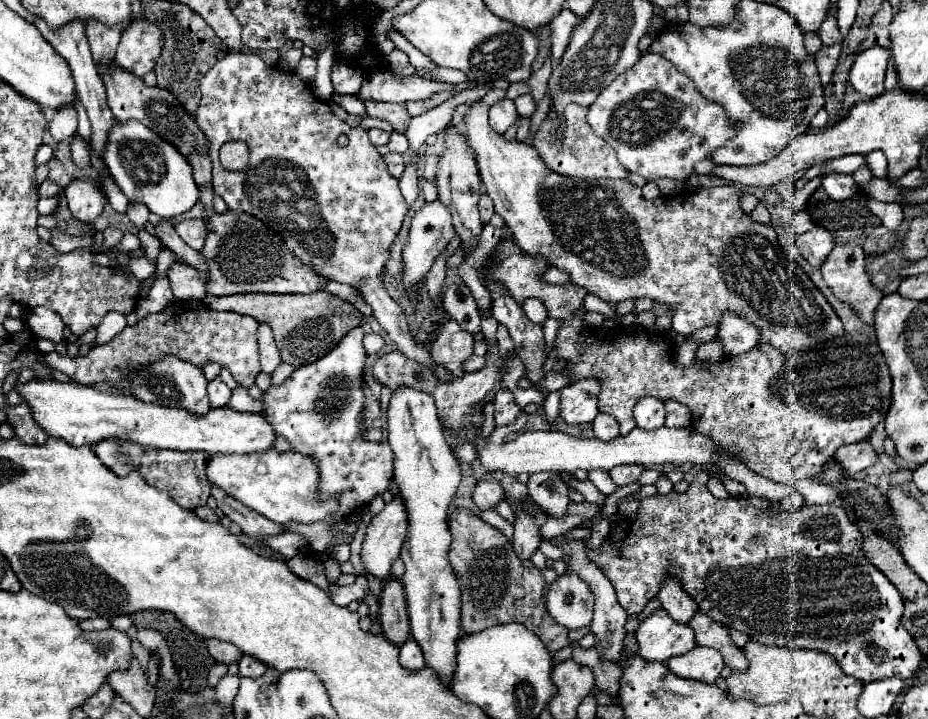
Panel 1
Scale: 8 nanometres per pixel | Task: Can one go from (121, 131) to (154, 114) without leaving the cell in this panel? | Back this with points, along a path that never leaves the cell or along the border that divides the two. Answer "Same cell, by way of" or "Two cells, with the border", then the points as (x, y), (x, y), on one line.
Two cells, with the border (117, 121), (141, 122), (156, 134), (159, 134), (159, 137), (167, 140), (171, 145), (177, 146), (179, 153), (182, 153), (189, 159)

